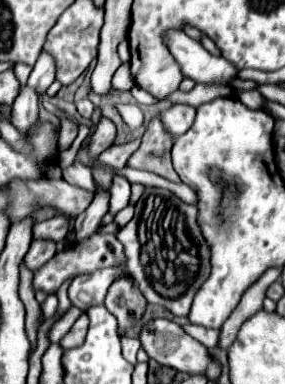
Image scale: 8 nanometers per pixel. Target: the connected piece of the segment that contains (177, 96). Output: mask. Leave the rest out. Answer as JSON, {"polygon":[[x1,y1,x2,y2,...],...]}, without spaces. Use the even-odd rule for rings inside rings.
{"polygon":[[195,85,189,93,181,93,181,91,175,91,171,95,171,103,187,103,187,105,195,105,199,107,201,103,205,101,211,101,215,97,225,97,225,95,231,95,233,91,229,87,215,87,215,85]]}

